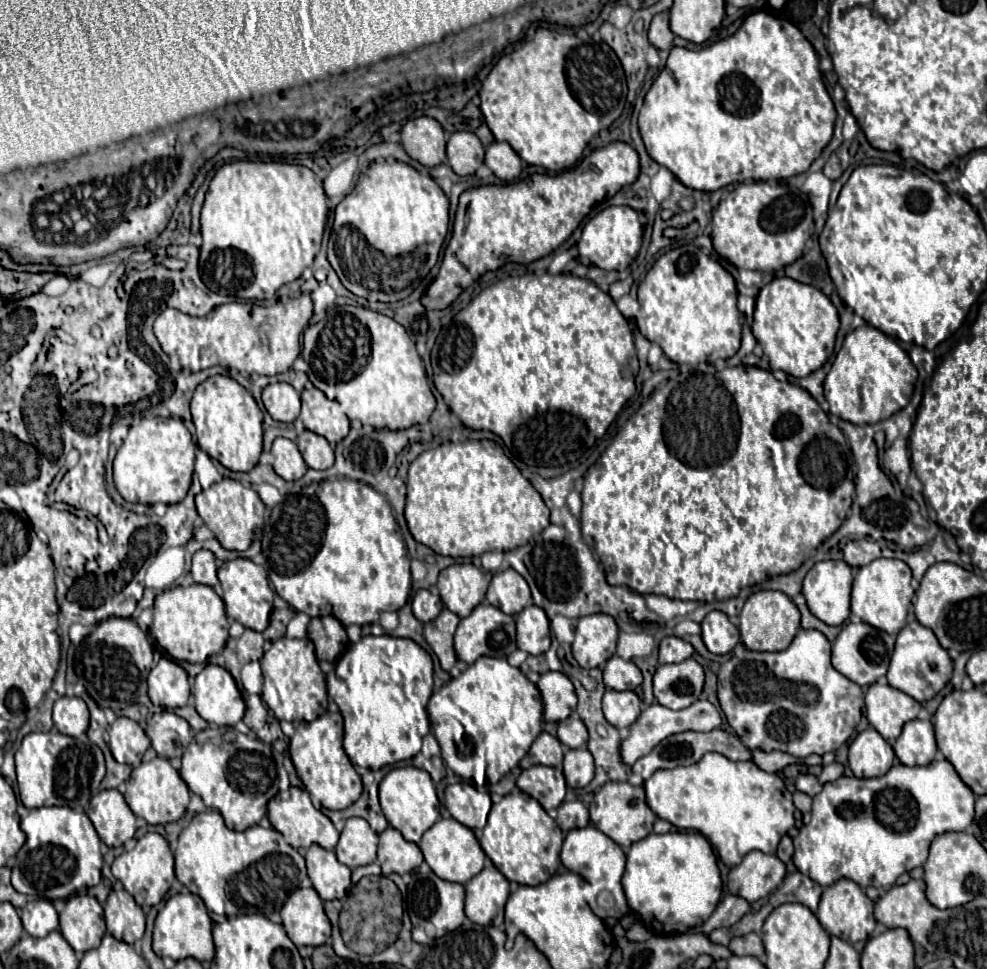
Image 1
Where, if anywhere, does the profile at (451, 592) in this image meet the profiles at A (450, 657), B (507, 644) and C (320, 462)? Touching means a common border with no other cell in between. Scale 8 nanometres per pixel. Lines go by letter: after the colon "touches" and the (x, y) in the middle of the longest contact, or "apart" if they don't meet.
A: touches (452, 612)
B: touches (472, 610)
C: apart

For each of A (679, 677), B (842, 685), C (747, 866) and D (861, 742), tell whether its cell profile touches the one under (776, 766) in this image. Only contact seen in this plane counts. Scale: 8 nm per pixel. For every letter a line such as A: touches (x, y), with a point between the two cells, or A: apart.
A: apart
B: touches (777, 750)
C: apart
D: apart

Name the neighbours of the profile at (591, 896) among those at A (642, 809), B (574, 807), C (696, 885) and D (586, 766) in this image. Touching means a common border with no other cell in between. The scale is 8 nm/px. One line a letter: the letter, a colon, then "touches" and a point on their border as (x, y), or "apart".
A: touches (609, 837)
B: touches (577, 828)
C: touches (621, 883)
D: apart

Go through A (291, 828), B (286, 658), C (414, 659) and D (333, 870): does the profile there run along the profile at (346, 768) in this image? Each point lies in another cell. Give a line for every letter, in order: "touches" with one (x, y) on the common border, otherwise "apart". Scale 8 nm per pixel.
A: touches (312, 798)
B: touches (311, 720)
C: touches (342, 741)
D: apart

